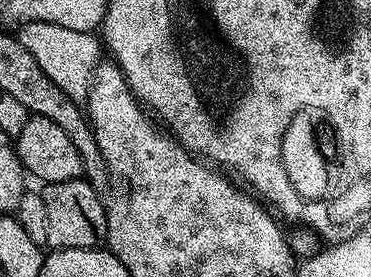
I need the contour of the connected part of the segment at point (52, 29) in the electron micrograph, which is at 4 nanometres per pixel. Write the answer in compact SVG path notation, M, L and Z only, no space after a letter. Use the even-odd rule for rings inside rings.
M32 22L21 25L17 37L32 54L32 58L40 62L40 70L44 70L44 74L48 74L48 78L52 78L56 86L60 86L60 90L68 94L68 98L85 101L94 82L94 72L104 56L103 45L94 32L67 30L66 27L56 26L52 22Z

